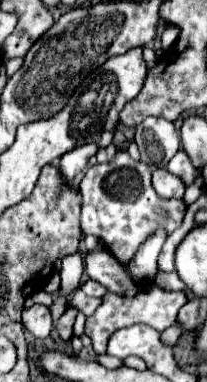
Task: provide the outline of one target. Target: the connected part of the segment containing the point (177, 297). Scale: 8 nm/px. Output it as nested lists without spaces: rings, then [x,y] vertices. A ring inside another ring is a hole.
[[[156,284],[144,286],[144,290],[140,294],[136,294],[134,298],[106,294],[106,298],[102,298],[102,306],[98,306],[98,310],[92,316],[88,316],[88,320],[86,320],[86,336],[90,336],[96,354],[106,354],[106,344],[116,330],[132,326],[132,324],[146,324],[158,332],[164,332],[166,328],[170,328],[174,324],[174,318],[176,318],[178,310],[186,304],[186,300],[188,298],[184,292],[168,292],[168,290],[158,288]]]

